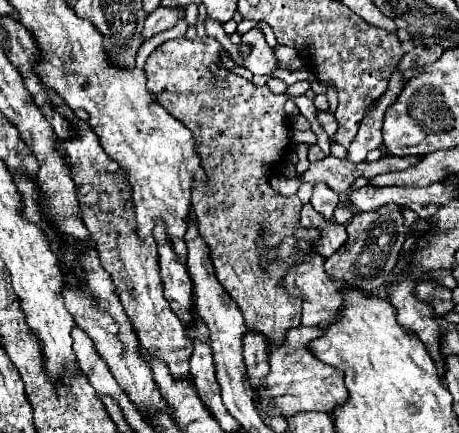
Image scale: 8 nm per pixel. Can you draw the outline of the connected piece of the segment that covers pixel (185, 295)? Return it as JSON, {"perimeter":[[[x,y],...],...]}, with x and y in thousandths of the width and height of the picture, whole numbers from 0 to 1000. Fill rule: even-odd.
{"perimeter":[[[340,515],[336,552],[344,561],[344,603],[349,630],[357,649],[357,686],[370,695],[370,709],[392,732],[392,741],[414,755],[418,751],[418,644],[401,612],[379,598],[379,575],[370,570],[370,552],[362,552],[362,524]]]}

